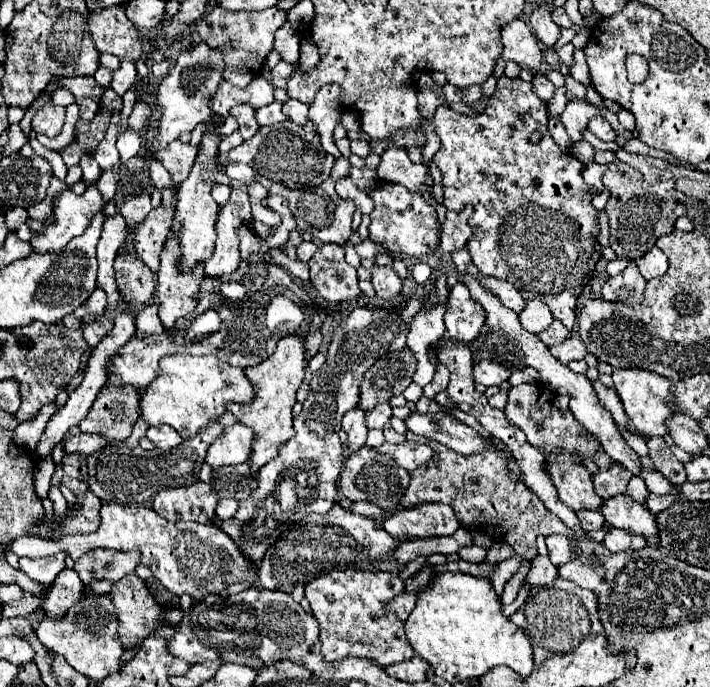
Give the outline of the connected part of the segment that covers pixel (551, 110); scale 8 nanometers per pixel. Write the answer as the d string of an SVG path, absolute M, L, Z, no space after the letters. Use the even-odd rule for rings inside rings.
M562 86L562 88L556 88L554 98L546 102L546 106L548 106L548 116L550 116L550 118L560 116L562 110L566 108L566 102L568 102L568 100L566 100L566 96L564 96L564 86Z

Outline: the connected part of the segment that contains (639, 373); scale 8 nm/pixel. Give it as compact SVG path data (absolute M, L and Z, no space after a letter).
M624 368L624 370L614 370L612 372L612 380L614 380L614 390L628 414L628 426L646 436L646 438L652 438L652 436L666 436L668 430L666 430L666 418L674 412L670 406L666 406L664 402L668 398L672 398L670 394L670 380L668 378L662 378L658 374L650 374L646 370L638 370L638 368Z

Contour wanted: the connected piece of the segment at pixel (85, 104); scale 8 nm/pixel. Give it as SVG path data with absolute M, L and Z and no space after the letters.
M74 76L74 78L54 78L54 84L70 90L80 108L80 118L92 122L94 114L100 110L100 98L104 94L104 86L100 86L94 76Z

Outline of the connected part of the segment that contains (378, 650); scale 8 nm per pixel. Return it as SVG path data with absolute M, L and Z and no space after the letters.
M382 570L328 572L310 582L310 586L306 586L306 598L310 602L314 618L320 622L324 658L328 662L334 662L346 656L364 656L376 660L380 666L412 658L414 652L406 642L404 622L394 612L384 612L384 606L402 592L404 582L398 576Z

